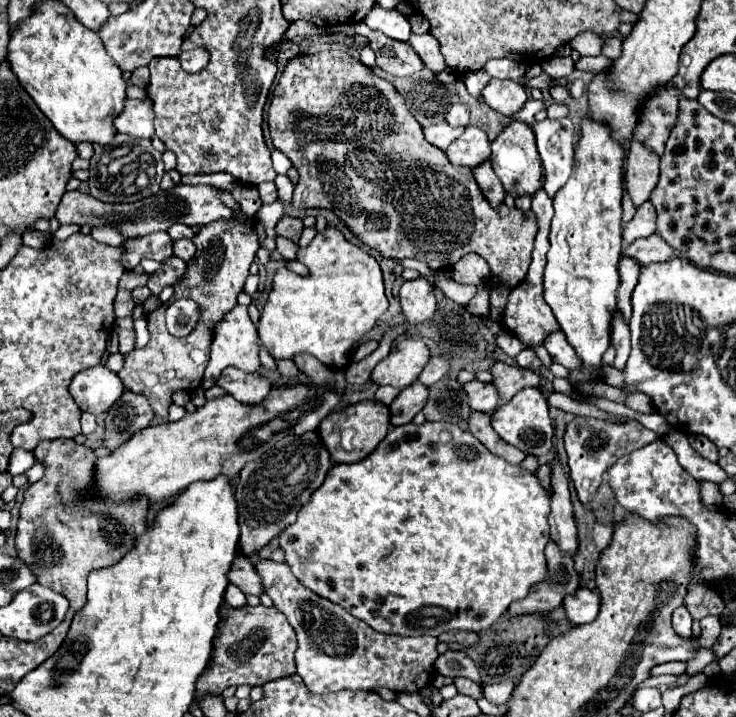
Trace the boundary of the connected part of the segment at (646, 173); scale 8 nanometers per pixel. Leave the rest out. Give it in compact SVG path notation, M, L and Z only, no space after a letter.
M632 142L628 148L628 166L626 166L626 188L632 196L634 206L640 206L648 200L650 192L658 182L658 156L650 148L644 148L640 142Z

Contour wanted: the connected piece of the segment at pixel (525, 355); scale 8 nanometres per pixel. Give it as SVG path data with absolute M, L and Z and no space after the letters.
M522 350L516 358L516 364L522 368L530 368L530 370L538 370L542 366L542 362L538 360L538 356L534 354L534 350Z

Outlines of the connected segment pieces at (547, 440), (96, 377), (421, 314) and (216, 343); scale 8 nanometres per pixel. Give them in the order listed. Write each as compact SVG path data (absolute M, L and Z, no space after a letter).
M524 388L520 390L510 402L498 406L492 412L492 428L498 432L498 436L520 448L524 454L532 454L536 458L546 456L552 450L552 438L554 438L554 426L552 426L552 418L548 412L548 402L546 396L542 394L540 388Z
M104 364L78 372L70 384L70 394L74 396L78 408L96 416L108 412L110 406L122 396L122 392L122 380Z
M422 276L416 280L404 282L400 288L400 304L402 304L402 312L406 320L404 324L396 328L400 330L400 334L404 334L410 326L416 326L432 318L436 310L436 298L434 298L432 284Z
M236 306L236 308L232 308L232 312L224 314L224 318L214 324L212 332L214 334L212 334L212 346L210 346L210 362L206 366L204 380L202 380L204 388L214 386L214 380L220 376L220 372L226 366L236 366L236 368L246 370L246 372L258 372L260 370L260 360L258 360L260 340L256 336L256 324L250 320L246 306Z

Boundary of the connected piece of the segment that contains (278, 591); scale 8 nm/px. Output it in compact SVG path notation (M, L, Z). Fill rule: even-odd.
M262 560L256 566L256 570L262 576L266 594L274 600L274 606L288 618L290 626L298 634L296 668L298 668L298 676L304 680L304 684L312 692L328 694L328 692L338 692L338 690L374 690L374 686L376 688L390 688L398 694L400 692L420 692L436 676L434 662L438 658L438 652L436 652L438 640L434 636L404 638L404 636L392 636L392 634L376 632L368 624L364 624L362 620L348 614L342 606L338 606L338 604L310 592L308 588L304 588L284 562Z

